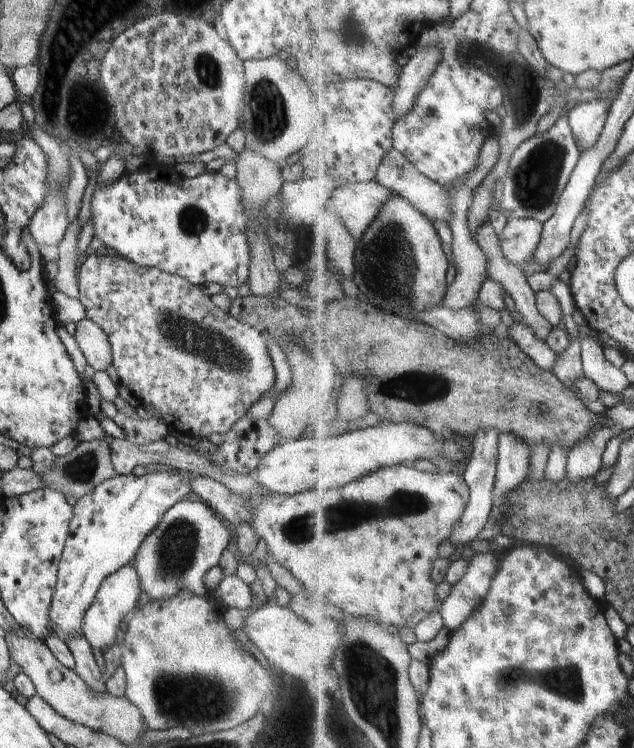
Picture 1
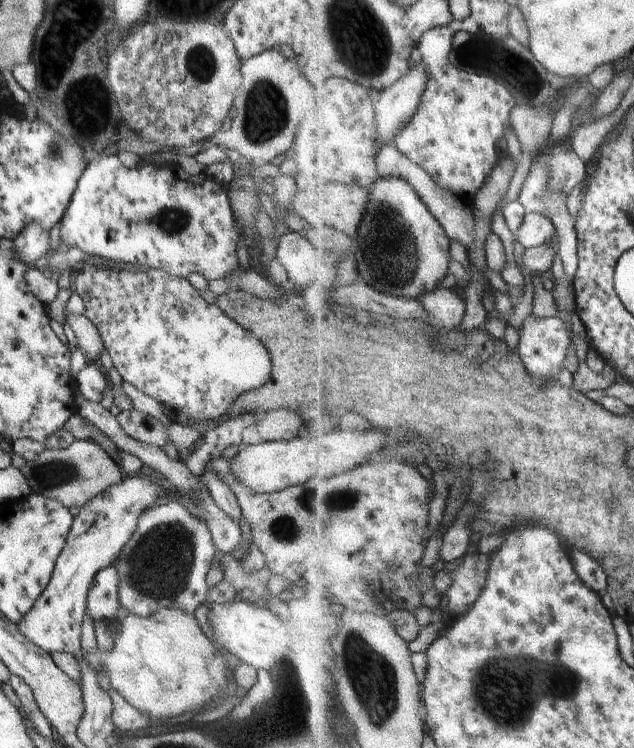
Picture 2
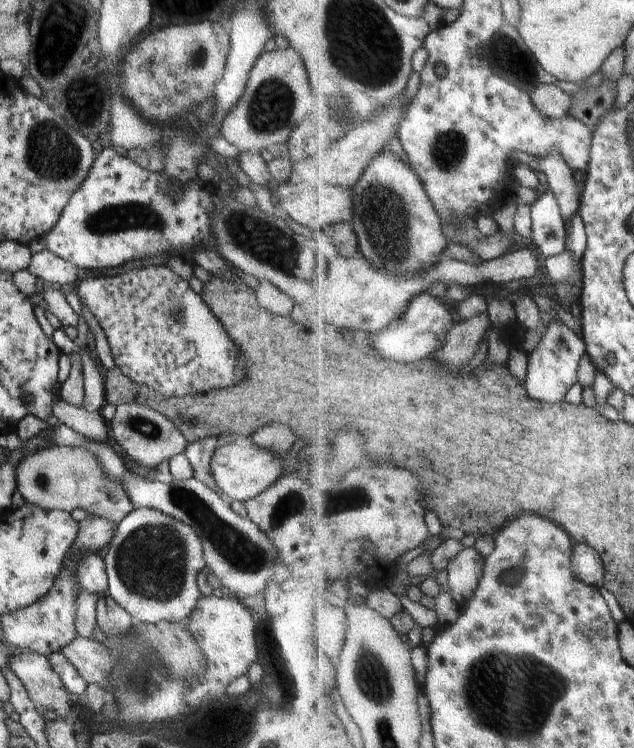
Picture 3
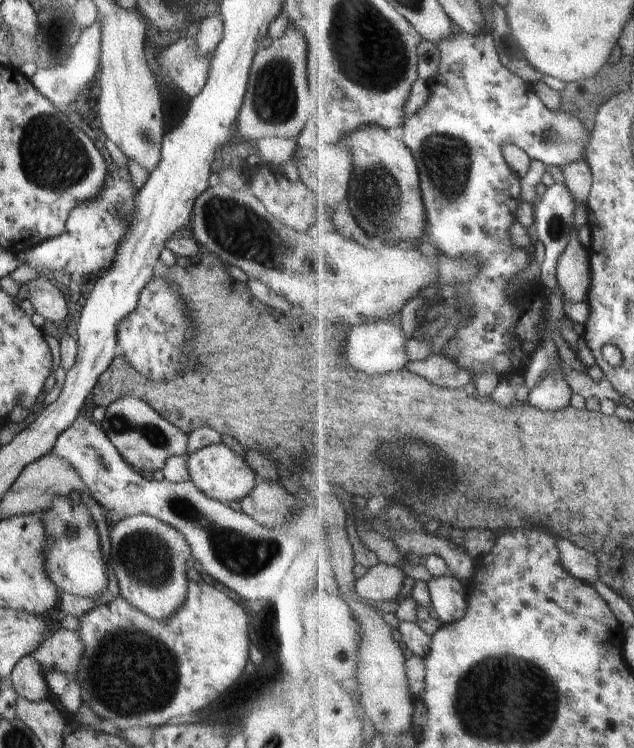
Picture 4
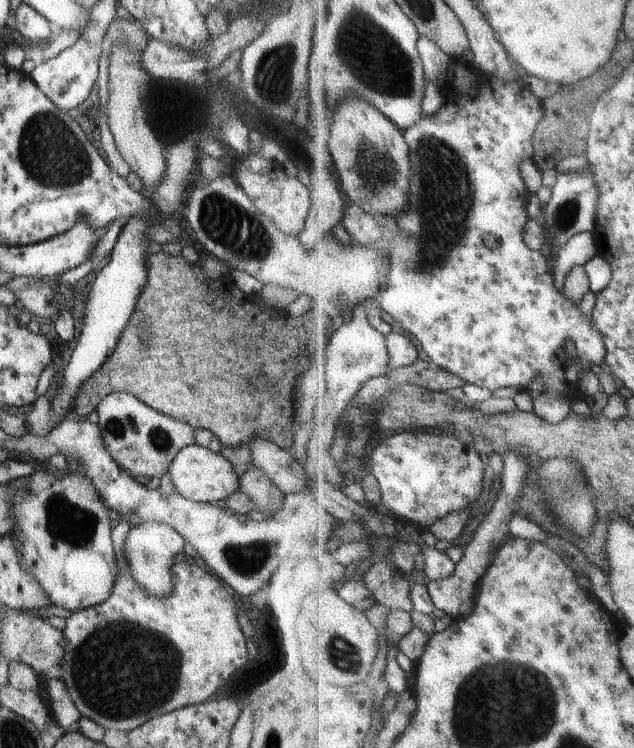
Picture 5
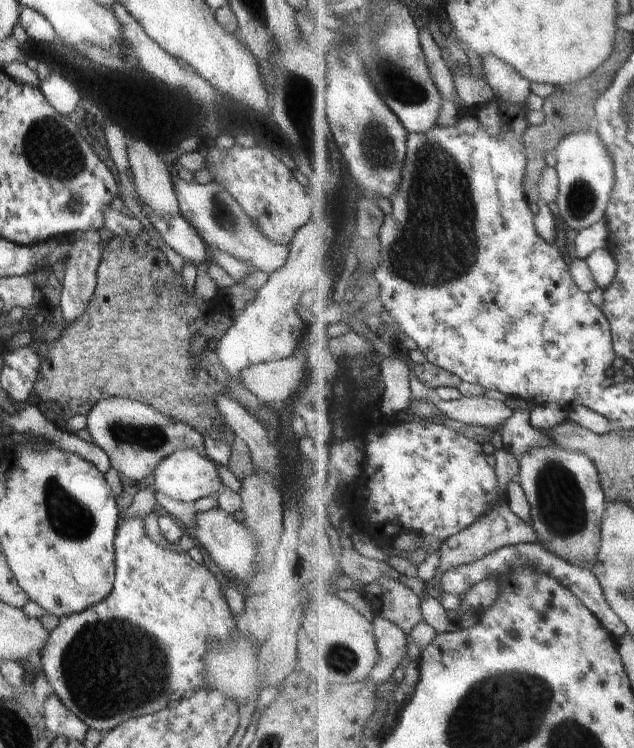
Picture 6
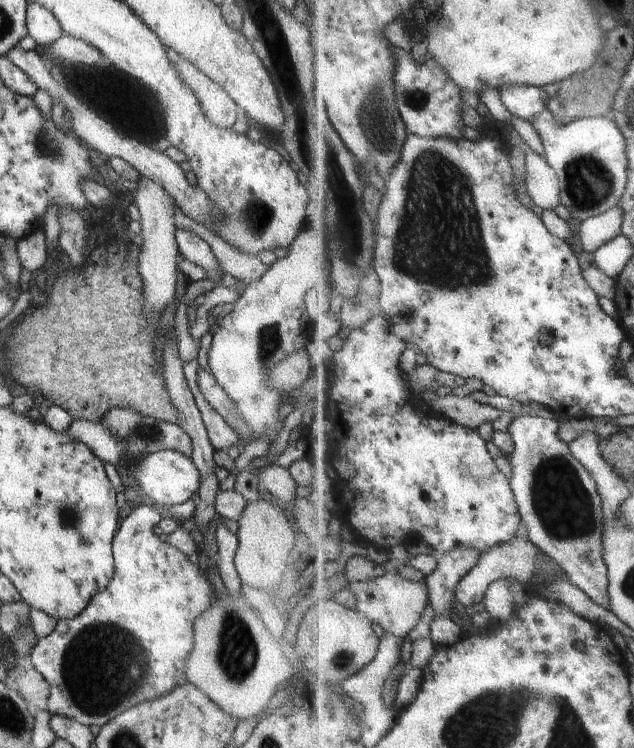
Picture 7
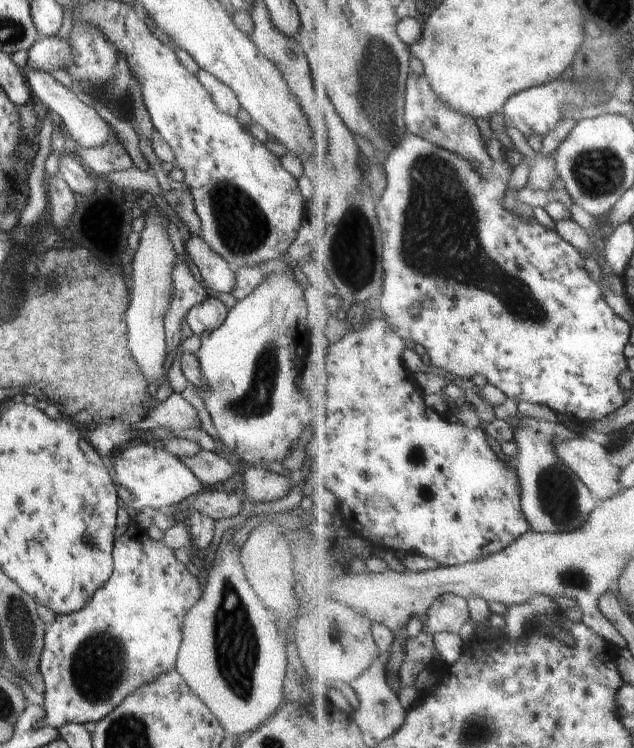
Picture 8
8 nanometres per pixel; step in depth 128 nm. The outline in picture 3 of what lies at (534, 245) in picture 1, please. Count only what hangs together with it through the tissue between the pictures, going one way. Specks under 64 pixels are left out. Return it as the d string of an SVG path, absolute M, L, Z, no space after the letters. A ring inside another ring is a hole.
M554 192L546 194L531 207L532 242L547 258L564 254L567 247L568 222L562 204Z

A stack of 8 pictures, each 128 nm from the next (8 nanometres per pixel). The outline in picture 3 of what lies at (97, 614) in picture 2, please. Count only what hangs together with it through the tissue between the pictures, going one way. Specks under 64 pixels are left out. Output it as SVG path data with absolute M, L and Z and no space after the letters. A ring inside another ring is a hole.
M86 554L78 560L76 578L82 589L98 598L109 596L108 578L104 560L98 554Z

